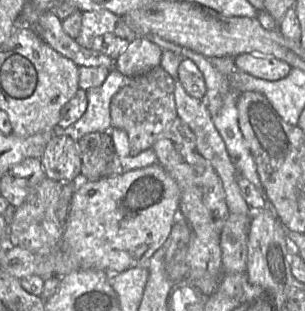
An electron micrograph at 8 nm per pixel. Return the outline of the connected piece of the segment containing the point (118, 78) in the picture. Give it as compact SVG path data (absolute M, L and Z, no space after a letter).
M112 69L99 87L86 90L87 108L81 118L70 129L61 129L61 133L69 133L75 140L92 132L109 132L112 128L110 103L113 96L130 78Z

